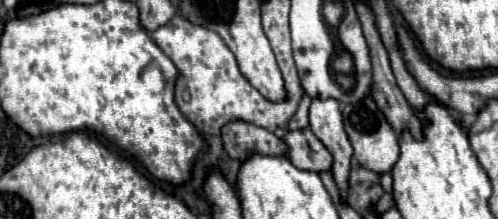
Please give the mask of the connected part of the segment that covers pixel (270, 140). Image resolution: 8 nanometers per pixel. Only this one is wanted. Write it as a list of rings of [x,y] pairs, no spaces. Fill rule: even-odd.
[[[232,121],[222,127],[224,149],[232,159],[244,161],[252,155],[272,155],[272,157],[288,157],[288,145],[284,139],[276,137],[272,131],[244,123]]]

